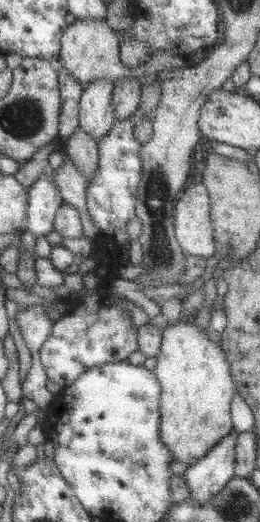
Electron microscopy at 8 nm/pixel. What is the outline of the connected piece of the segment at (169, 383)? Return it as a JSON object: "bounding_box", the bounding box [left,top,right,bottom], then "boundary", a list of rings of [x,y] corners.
{"bounding_box":[155,317,238,466],"boundary":[[[189,317],[163,329],[163,344],[158,358],[155,372],[162,384],[161,414],[163,414],[163,425],[161,434],[163,442],[171,450],[175,461],[189,466],[207,457],[214,447],[219,445],[225,436],[234,430],[233,410],[231,402],[235,397],[238,385],[233,378],[233,368],[227,352],[223,350],[222,344],[215,344],[209,336],[210,329],[205,330],[198,326],[196,321]]]}

